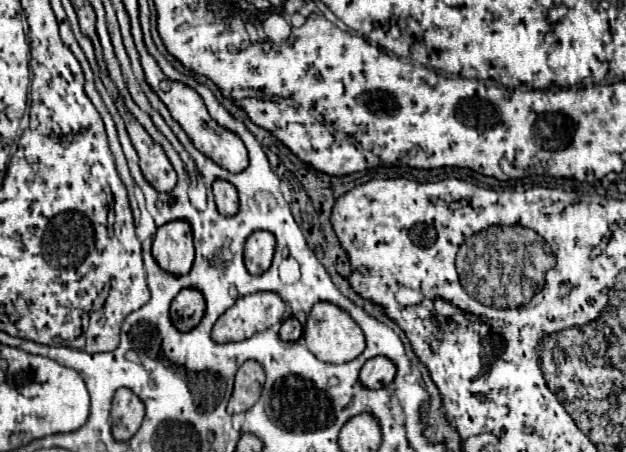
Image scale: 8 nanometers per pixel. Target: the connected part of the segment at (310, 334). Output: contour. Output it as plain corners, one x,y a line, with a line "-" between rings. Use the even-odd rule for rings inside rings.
318,302
312,308
308,322
304,326
304,344
322,362
344,364
344,362
350,362
350,360
354,360
356,356
362,354
364,334
360,330
360,326
344,310
340,310
338,306
330,304
330,302

